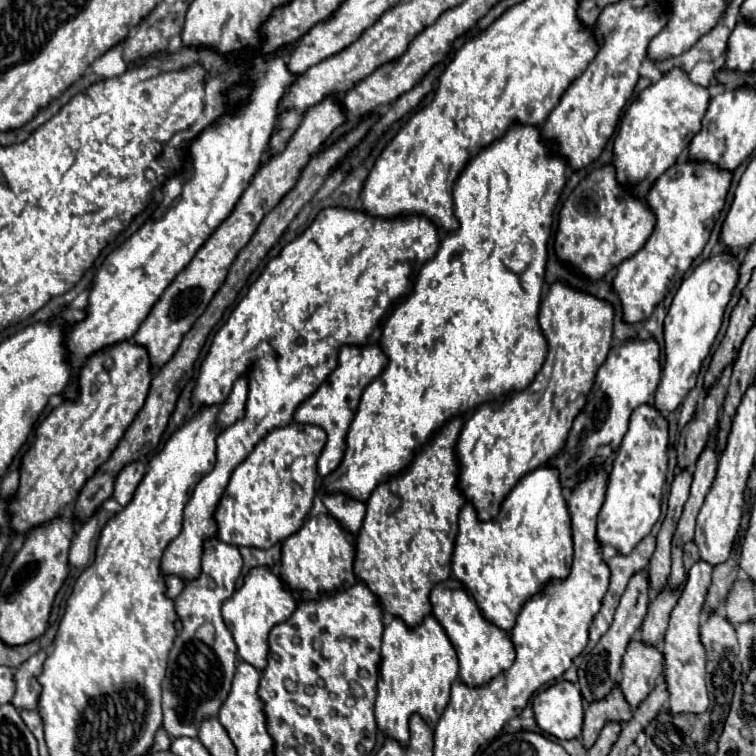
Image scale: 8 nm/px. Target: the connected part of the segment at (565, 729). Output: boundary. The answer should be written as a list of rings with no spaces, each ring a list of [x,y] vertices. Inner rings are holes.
[[[570,682],[548,686],[532,700],[532,710],[538,726],[560,740],[578,738],[582,732],[582,696]]]

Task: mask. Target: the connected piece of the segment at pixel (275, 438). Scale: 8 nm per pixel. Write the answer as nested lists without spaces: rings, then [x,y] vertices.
[[[288,424],[274,428],[252,454],[232,472],[232,478],[216,506],[214,522],[220,540],[236,546],[270,548],[296,534],[314,506],[316,460],[328,436],[314,424]]]

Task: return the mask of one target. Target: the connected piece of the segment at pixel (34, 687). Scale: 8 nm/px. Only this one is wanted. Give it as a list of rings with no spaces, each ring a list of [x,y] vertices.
[[[40,650],[36,652],[34,656],[30,656],[16,672],[14,680],[16,680],[16,694],[14,694],[14,700],[12,704],[22,710],[22,708],[38,708],[38,698],[40,698],[40,682],[38,682],[38,674],[40,674],[40,668],[46,660],[46,650]]]

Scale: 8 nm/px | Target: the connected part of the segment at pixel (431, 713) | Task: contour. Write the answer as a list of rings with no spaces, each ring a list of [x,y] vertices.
[[[432,614],[414,628],[408,628],[400,618],[392,618],[384,628],[380,674],[384,680],[380,684],[384,686],[380,686],[374,706],[378,728],[386,732],[386,736],[406,744],[410,736],[408,718],[414,712],[430,722],[442,716],[450,700],[450,686],[458,678],[458,656],[444,628]]]

